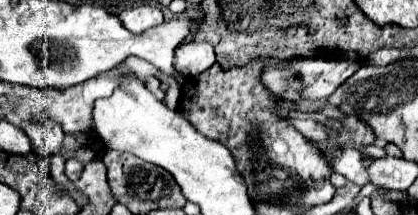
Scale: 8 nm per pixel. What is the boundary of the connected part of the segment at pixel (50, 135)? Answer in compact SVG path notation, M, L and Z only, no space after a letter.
M29 123L29 127L23 127L27 137L31 139L31 151L43 159L51 159L53 155L61 153L63 159L71 159L75 151L67 151L63 147L63 131L57 127L57 123L47 123L47 125L35 125Z

